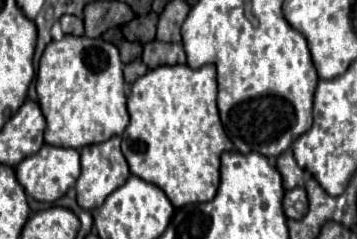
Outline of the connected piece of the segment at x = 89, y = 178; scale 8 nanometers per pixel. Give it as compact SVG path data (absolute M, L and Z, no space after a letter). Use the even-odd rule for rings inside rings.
M111 137L109 141L103 141L97 145L87 145L81 149L81 175L77 179L75 189L77 189L77 203L83 209L95 209L95 207L103 205L103 201L129 179L131 171L119 149L119 143L121 143L119 137Z

